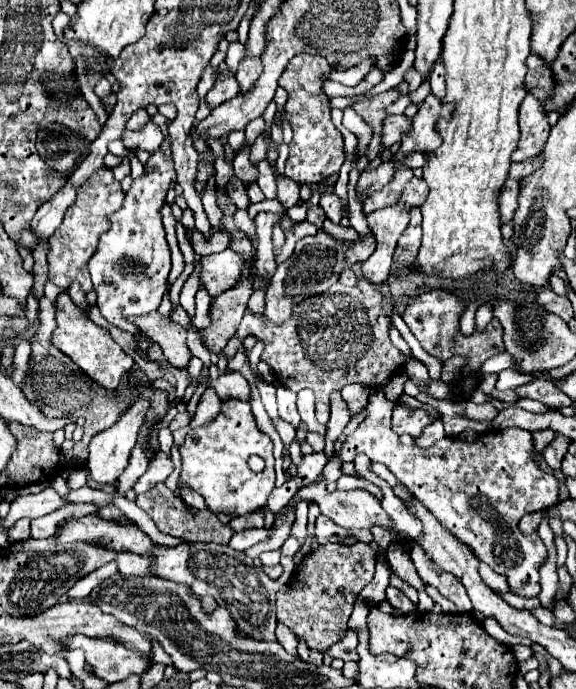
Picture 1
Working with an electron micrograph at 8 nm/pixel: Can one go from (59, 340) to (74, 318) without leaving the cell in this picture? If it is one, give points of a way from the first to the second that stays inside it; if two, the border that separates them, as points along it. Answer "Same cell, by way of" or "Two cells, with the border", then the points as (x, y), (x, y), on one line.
Same cell, by way of (69, 339)

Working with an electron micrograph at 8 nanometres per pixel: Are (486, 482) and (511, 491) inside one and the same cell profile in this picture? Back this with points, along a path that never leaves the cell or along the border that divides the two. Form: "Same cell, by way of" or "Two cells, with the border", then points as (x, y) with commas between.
Same cell, by way of (486, 484)

